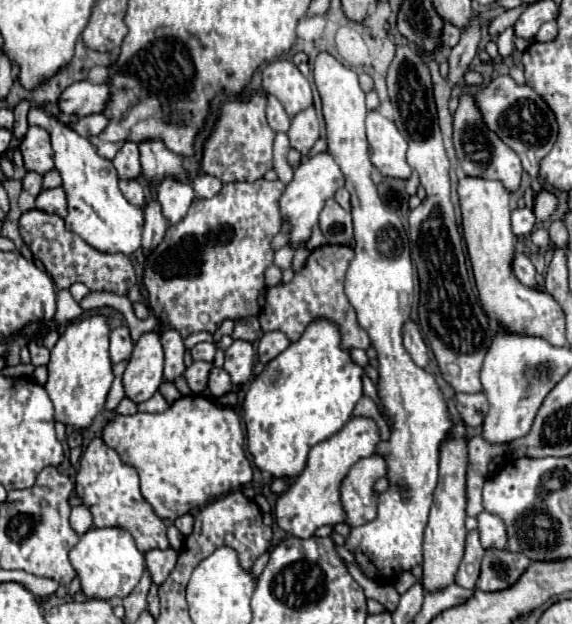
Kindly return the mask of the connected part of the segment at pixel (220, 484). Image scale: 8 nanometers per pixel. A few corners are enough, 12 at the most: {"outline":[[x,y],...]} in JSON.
{"outline":[[201,395],[103,441],[163,521],[253,477],[237,413]]}

